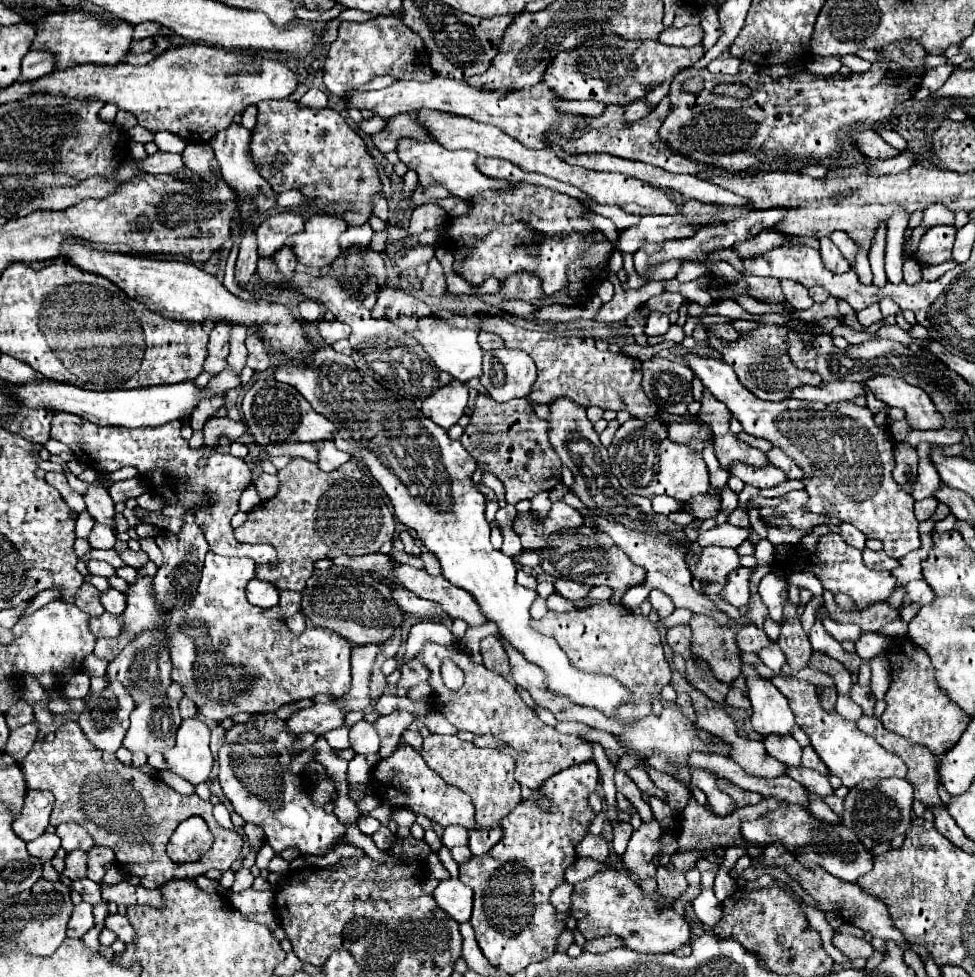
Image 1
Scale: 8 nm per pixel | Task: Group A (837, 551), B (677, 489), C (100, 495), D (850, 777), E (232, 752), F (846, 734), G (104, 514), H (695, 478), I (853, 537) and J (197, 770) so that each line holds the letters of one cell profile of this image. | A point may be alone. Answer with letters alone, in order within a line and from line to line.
A
B H
C G
D F
E
I
J

